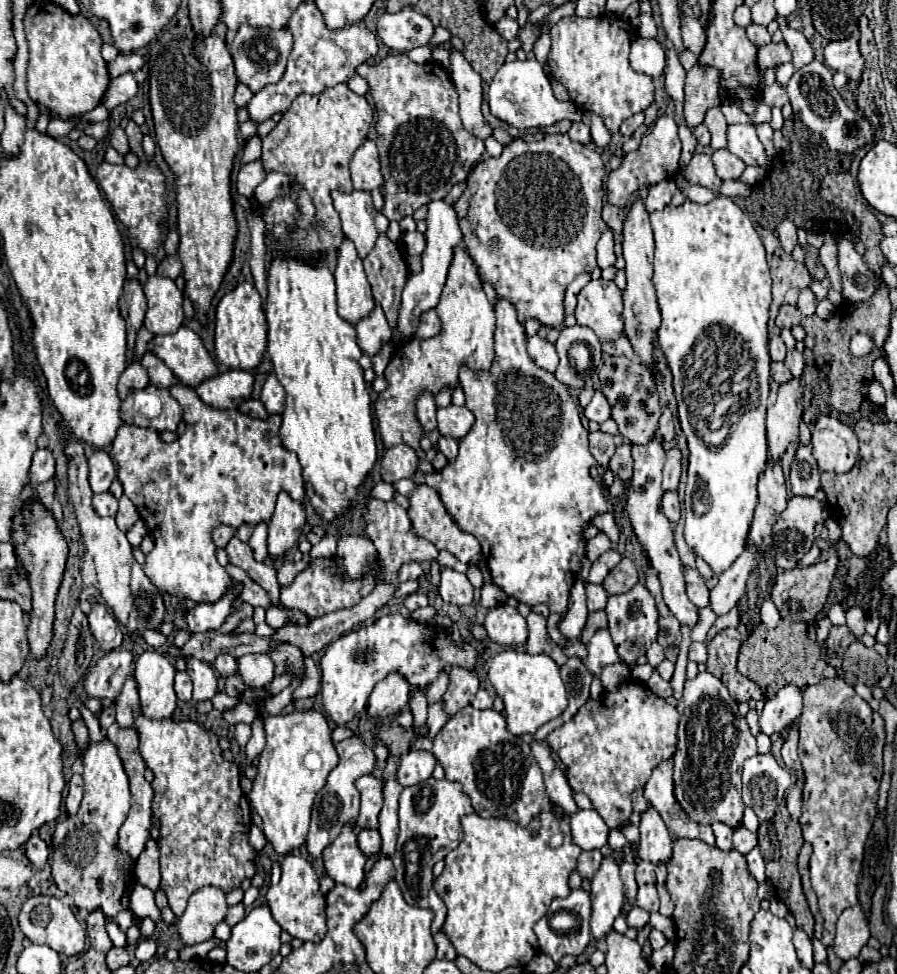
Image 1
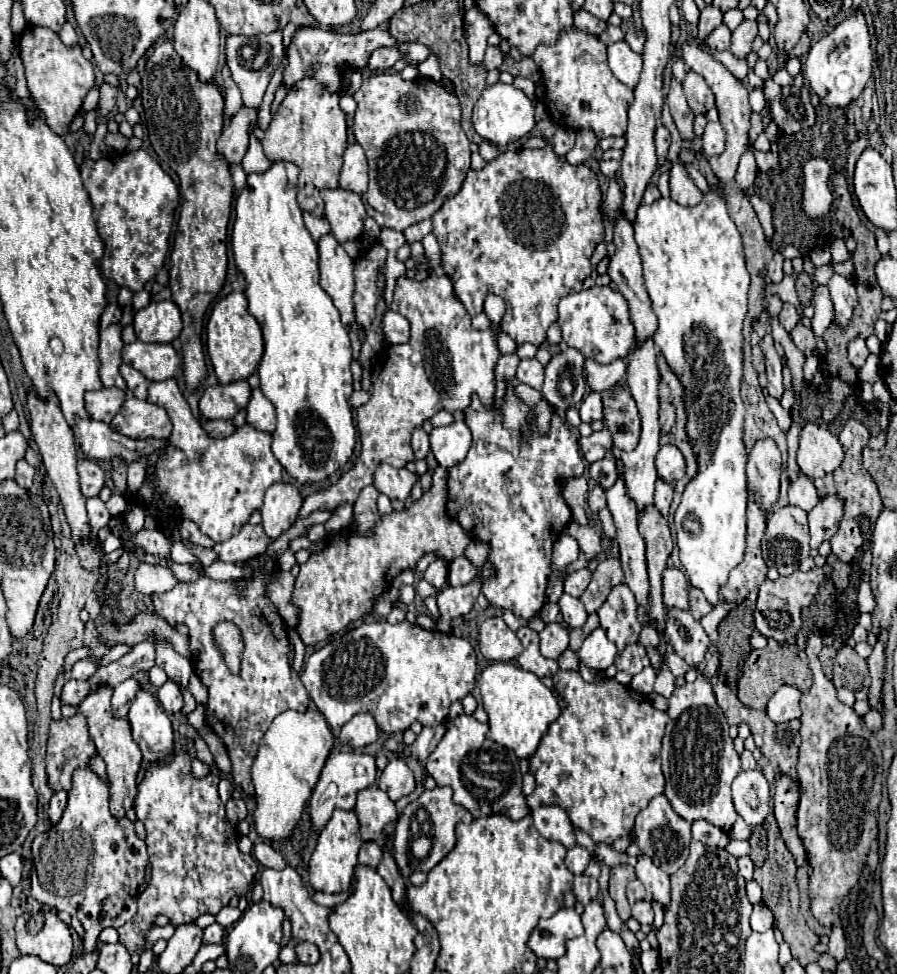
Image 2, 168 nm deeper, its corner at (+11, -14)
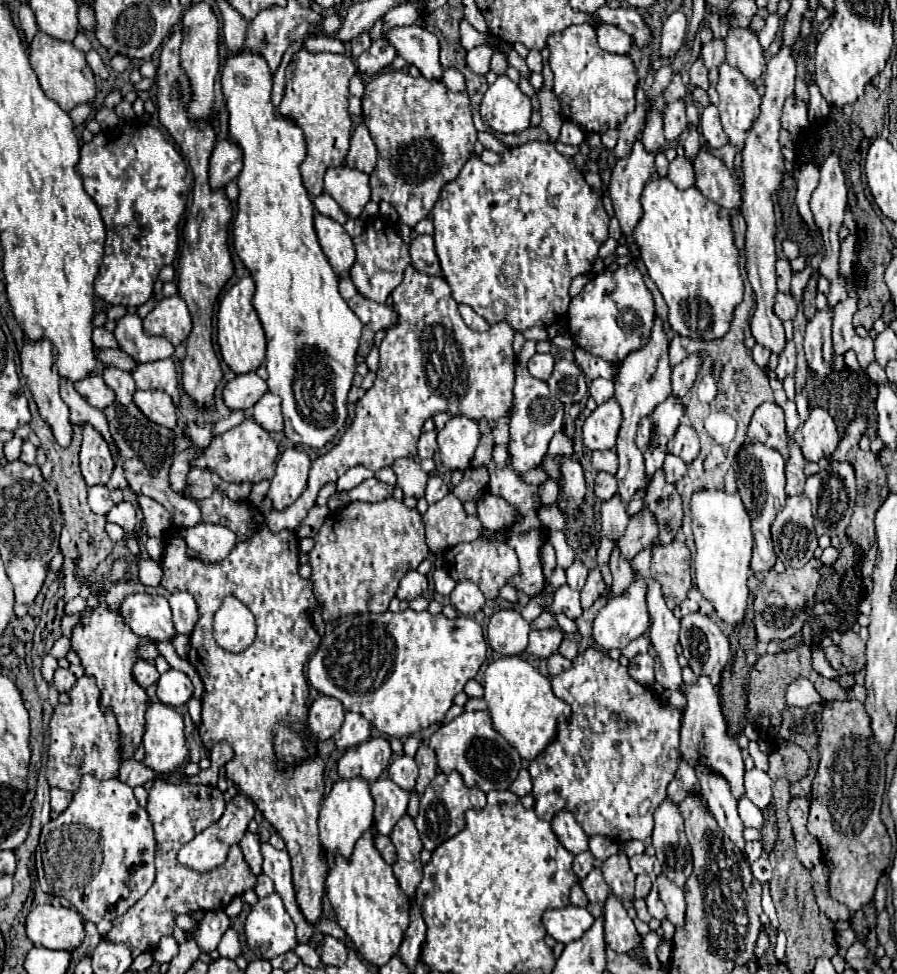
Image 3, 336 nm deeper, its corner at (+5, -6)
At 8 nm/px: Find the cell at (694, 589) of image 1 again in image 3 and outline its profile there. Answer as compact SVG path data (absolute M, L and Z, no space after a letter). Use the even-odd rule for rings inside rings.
M675 538L667 546L663 546L663 544L653 544L651 546L651 576L661 584L665 602L671 610L675 606L679 606L679 602L683 602L687 592L691 590L691 570L689 570L689 566L691 566L691 552L689 552L685 542Z

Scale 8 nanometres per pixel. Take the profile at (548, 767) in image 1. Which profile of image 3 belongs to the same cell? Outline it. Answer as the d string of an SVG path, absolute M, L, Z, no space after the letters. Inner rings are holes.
M559 812L555 820L551 822L553 832L557 834L559 842L571 852L581 854L583 850L589 850L589 838L583 832L583 828L575 822L575 816L571 812Z

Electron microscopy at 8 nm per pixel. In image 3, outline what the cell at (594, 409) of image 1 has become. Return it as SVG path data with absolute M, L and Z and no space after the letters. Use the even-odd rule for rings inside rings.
M605 378L593 380L589 386L589 394L595 398L597 404L603 404L613 396L613 380L605 380Z

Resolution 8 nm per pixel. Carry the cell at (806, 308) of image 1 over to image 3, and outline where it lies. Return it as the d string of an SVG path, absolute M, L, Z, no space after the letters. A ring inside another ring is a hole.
M777 294L775 296L775 306L773 306L773 312L785 322L785 320L793 320L795 314L797 314L797 304L793 300L791 294Z

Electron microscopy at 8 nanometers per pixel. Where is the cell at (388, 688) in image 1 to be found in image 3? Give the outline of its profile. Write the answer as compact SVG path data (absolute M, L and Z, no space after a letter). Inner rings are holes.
M347 712L343 726L339 728L339 732L331 740L335 742L337 748L345 750L345 748L365 742L369 736L371 736L371 724L361 714Z

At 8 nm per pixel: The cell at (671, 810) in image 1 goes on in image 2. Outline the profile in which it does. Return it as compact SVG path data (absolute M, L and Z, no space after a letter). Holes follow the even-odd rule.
M663 794L653 798L649 806L641 810L641 814L637 814L635 834L637 834L637 846L641 848L641 852L651 856L651 860L667 874L677 872L683 866L685 858L689 856L689 844L693 840L691 824L673 812L673 808L669 806L669 800Z

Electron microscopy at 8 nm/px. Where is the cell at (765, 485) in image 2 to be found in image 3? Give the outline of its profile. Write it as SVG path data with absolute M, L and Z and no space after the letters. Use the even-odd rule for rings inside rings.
M763 402L757 406L749 430L747 430L747 442L759 440L765 446L771 446L779 450L787 458L787 434L785 434L785 420L783 420L783 408L775 402Z

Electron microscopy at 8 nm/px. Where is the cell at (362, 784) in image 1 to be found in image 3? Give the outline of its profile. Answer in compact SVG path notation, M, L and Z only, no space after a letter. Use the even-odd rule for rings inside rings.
M381 776L371 784L371 796L375 800L375 826L377 832L389 836L393 826L405 816L411 792L395 786L387 776Z

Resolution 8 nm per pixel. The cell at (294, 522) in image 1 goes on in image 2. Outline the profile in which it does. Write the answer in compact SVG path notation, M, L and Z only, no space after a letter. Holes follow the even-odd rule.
M273 484L265 492L265 504L261 508L263 530L269 538L277 540L295 520L301 508L301 496L291 484Z

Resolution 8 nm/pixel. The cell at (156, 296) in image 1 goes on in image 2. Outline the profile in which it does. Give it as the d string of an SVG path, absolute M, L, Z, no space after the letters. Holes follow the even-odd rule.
M149 302L135 312L135 334L141 342L173 342L181 332L181 314L175 302Z

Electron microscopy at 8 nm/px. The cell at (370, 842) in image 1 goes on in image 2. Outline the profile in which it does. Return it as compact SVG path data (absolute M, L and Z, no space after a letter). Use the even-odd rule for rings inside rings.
M363 842L359 850L359 864L377 868L379 862L381 862L381 846L377 842Z

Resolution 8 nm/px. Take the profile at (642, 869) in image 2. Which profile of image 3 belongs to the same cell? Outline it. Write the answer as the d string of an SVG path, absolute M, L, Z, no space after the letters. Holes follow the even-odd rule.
M661 874L657 878L657 890L659 890L659 896L667 908L667 920L677 928L677 926L683 926L685 922L685 908L687 908L687 902L685 902L685 896L683 896L683 890L675 886L675 882L667 880L665 874Z

